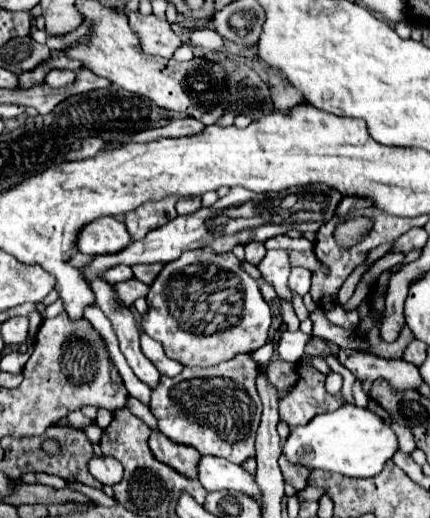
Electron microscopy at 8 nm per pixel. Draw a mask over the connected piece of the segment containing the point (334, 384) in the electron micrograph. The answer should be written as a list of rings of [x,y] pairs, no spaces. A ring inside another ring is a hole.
[[[329,371],[327,373],[327,391],[333,393],[333,395],[339,395],[341,393],[341,383],[343,383],[343,377],[335,371]]]

